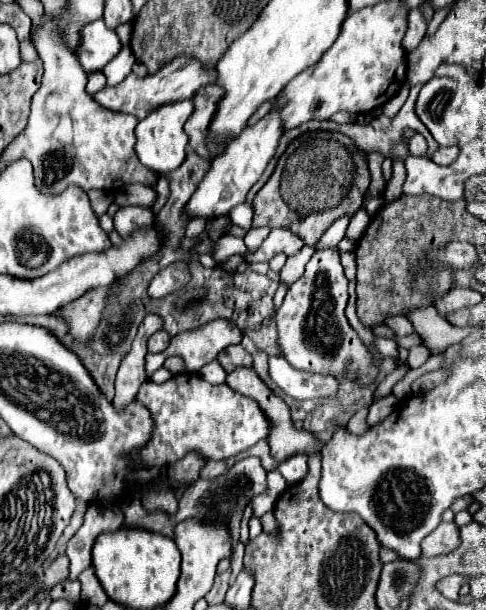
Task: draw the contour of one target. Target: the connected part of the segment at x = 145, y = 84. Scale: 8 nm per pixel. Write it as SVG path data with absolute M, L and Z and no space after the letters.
M176 57L174 61L170 61L164 69L160 69L154 75L146 75L140 79L134 73L130 73L122 83L118 83L114 87L106 85L104 89L100 89L94 95L94 99L110 111L122 111L122 113L130 113L138 119L144 119L148 113L156 111L162 105L190 99L196 93L196 89L210 85L214 81L216 81L216 69L204 69L196 59L190 59L190 57Z

